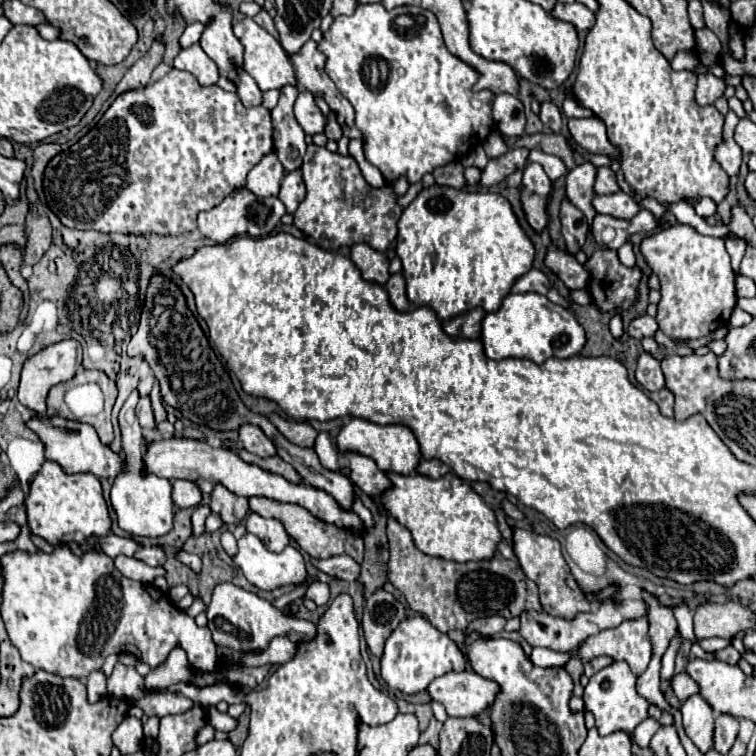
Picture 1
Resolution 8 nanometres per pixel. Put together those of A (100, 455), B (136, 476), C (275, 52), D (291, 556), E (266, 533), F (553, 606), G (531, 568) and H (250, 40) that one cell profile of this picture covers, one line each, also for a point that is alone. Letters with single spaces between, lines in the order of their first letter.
A
B
C H
D
E
F G

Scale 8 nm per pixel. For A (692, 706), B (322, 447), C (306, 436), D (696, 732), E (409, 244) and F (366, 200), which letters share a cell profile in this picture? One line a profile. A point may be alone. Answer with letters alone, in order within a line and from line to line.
A D
B
C
E
F

